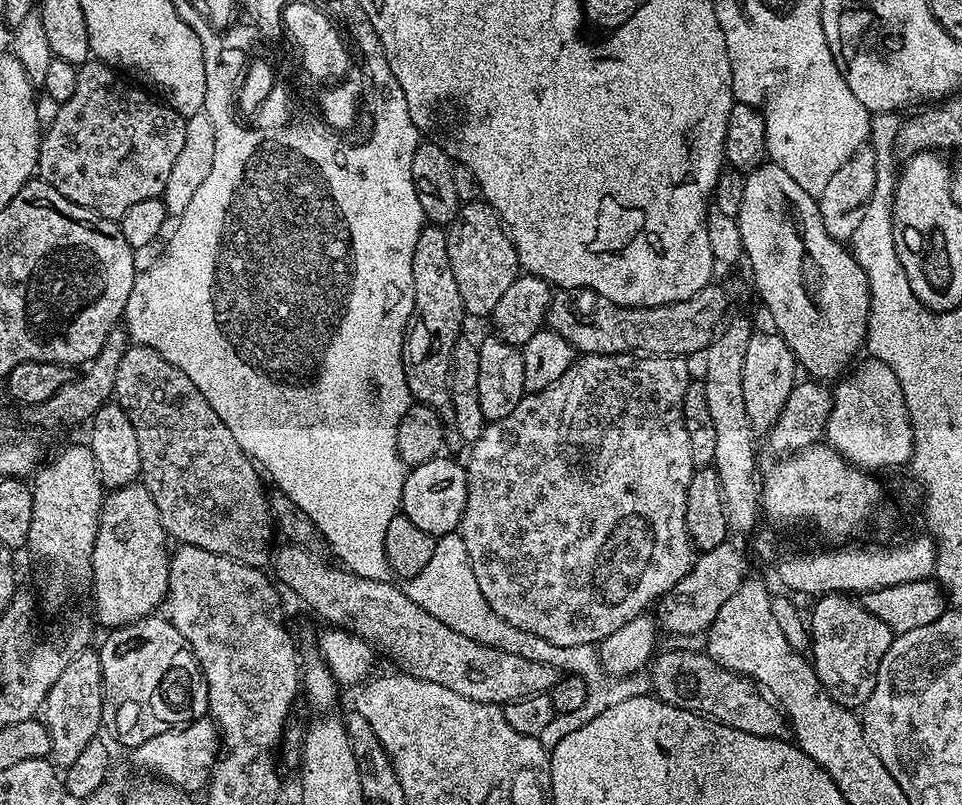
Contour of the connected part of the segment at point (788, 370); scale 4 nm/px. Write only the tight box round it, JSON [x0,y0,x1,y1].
[742,331,798,434]

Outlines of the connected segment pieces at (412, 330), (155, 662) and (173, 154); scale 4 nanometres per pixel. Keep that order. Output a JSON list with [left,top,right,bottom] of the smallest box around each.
[[404,226,466,422],[98,614,208,750],[38,58,186,222]]

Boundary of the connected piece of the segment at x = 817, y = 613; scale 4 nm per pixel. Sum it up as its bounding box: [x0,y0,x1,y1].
[810,594,894,709]

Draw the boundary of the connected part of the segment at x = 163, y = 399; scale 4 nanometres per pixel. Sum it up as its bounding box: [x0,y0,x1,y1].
[112,344,274,569]

